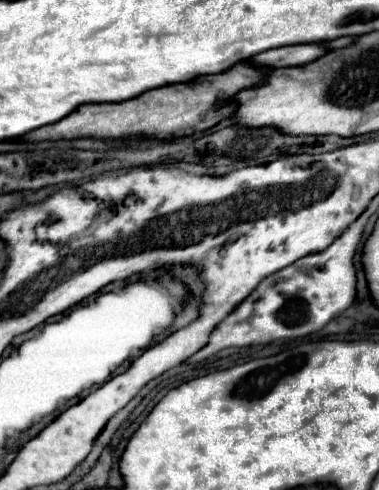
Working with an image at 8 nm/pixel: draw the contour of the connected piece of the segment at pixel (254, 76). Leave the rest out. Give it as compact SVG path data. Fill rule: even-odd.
M236 63L232 69L216 75L202 75L188 83L174 83L168 87L146 91L134 99L120 103L92 103L82 105L72 111L62 121L30 131L16 141L56 141L56 139L122 139L122 137L156 137L156 139L174 139L186 137L196 131L206 131L228 119L234 113L234 95L240 89L252 87L264 79L264 69L256 69L248 63Z

